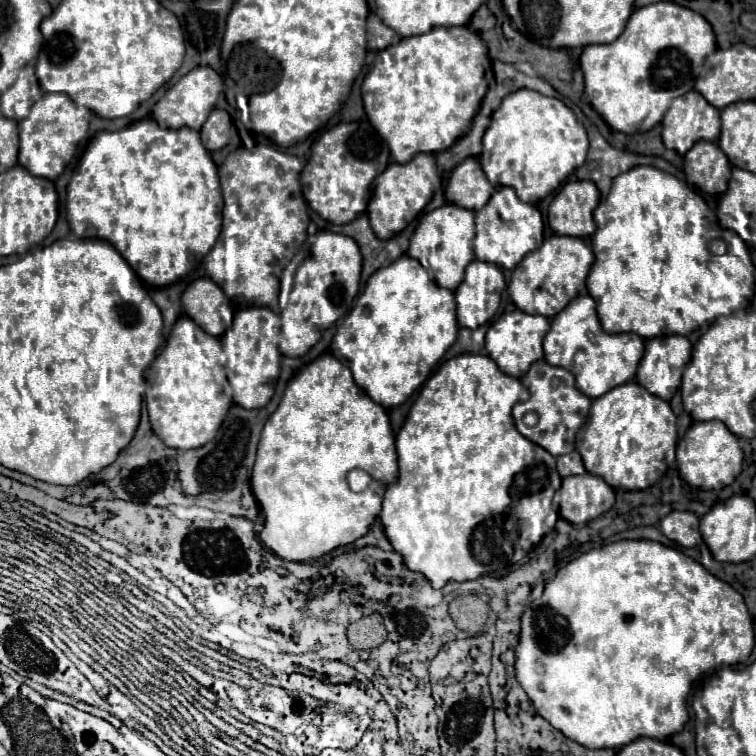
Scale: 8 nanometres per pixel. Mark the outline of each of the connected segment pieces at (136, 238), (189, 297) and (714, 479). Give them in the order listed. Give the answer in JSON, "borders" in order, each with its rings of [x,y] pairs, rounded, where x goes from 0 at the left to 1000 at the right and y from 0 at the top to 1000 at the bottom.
{"borders":[[[[190,156],[190,159],[183,159],[177,164],[172,164],[169,169],[164,172],[156,172],[156,175],[130,175],[124,180],[124,185],[119,188],[108,214],[106,214],[106,222],[103,222],[103,230],[98,233],[98,238],[90,243],[90,294],[93,294],[93,302],[95,307],[103,312],[103,315],[130,315],[130,317],[140,317],[146,320],[159,336],[161,341],[172,349],[172,354],[190,370],[196,373],[198,378],[222,378],[228,373],[233,373],[235,368],[241,368],[262,344],[267,344],[278,328],[283,325],[288,310],[291,310],[291,302],[294,302],[294,272],[296,272],[296,265],[294,265],[294,251],[291,251],[291,238],[288,238],[288,225],[286,225],[286,217],[280,214],[278,209],[278,201],[267,193],[267,185],[265,185],[265,177],[251,177],[251,185],[259,183],[259,188],[249,188],[238,185],[238,175],[235,172],[217,172],[206,164],[204,156]]],[[[278,368],[254,373],[241,389],[243,413],[280,444],[294,444],[307,430],[310,410],[304,398]]],[[[952,556],[939,558],[918,558],[905,579],[897,585],[894,593],[894,608],[899,619],[899,630],[910,643],[926,646],[926,648],[952,648],[958,643],[966,643],[971,632],[981,622],[981,593],[976,587],[976,579],[952,561]]]]}

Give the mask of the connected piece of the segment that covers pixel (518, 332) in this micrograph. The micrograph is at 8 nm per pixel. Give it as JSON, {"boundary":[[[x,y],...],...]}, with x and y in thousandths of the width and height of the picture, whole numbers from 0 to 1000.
{"boundary":[[[688,410],[664,415],[643,439],[643,466],[646,471],[661,484],[661,489],[677,500],[690,500],[704,479],[714,476],[720,471],[717,466],[717,450],[728,434],[725,421],[714,415],[696,415]]]}

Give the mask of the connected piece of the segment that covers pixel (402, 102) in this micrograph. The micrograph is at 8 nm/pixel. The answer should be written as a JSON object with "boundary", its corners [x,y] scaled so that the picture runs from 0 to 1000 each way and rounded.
{"boundary":[[[616,34],[574,37],[566,45],[532,50],[526,58],[500,69],[492,93],[479,108],[479,132],[489,164],[508,180],[524,214],[540,214],[553,201],[585,201],[614,180],[630,153],[647,108],[653,103],[643,58]]]}

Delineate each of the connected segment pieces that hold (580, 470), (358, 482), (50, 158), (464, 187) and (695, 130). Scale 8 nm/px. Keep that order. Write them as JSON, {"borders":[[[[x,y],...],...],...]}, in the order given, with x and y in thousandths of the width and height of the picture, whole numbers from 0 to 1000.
{"borders":[[[[754,598],[754,601],[746,601],[738,606],[738,624],[743,632],[749,630],[759,630],[759,627],[772,627],[772,614],[770,614],[770,606],[765,598]]],[[[466,622],[460,627],[460,640],[463,643],[487,643],[489,638],[492,638],[492,632],[484,630],[484,624],[479,624],[479,622]]],[[[58,124],[50,135],[45,135],[40,153],[32,156],[26,167],[26,201],[24,217],[32,220],[42,233],[74,238],[87,217],[95,212],[103,188],[116,177],[116,161],[122,148],[116,143],[106,143],[85,124]]],[[[619,209],[601,222],[590,246],[590,265],[619,278],[635,278],[651,254],[653,246],[646,241],[632,209]]],[[[910,122],[889,132],[876,159],[876,185],[881,196],[907,204],[921,188],[947,188],[952,177],[952,146],[942,143],[923,122]]]]}

